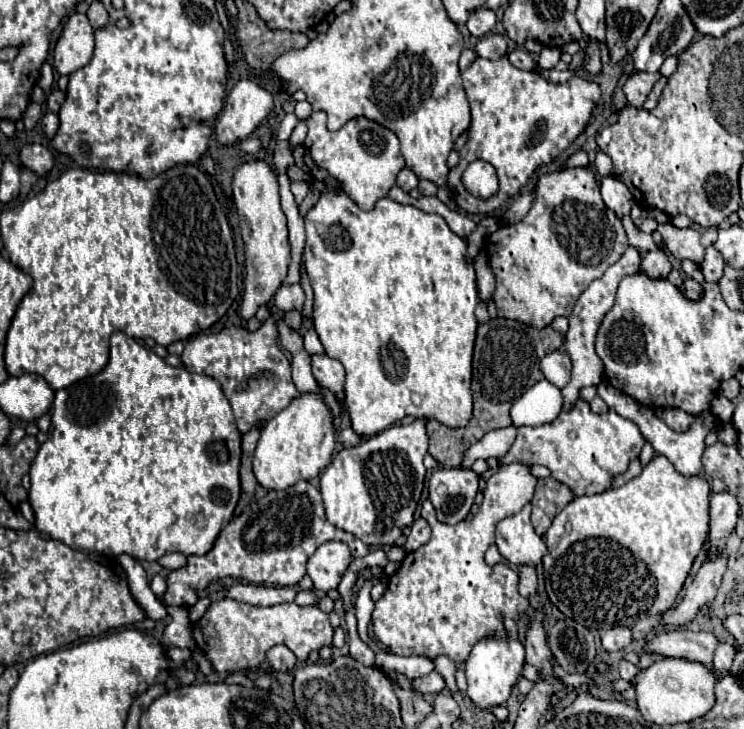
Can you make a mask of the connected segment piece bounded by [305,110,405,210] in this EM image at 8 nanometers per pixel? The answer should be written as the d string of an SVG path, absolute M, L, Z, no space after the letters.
M323 110L313 112L307 118L307 126L309 132L305 146L309 148L315 164L325 168L333 178L339 178L341 190L345 190L359 208L373 210L373 204L379 198L387 196L389 188L395 184L399 170L405 168L405 158L401 156L395 132L369 118L353 118L343 128L329 132L327 114Z

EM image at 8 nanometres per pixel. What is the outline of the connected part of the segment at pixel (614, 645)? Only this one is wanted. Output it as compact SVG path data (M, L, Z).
M611 628L601 635L602 646L605 646L607 652L617 652L623 650L629 642L633 640L633 632L631 628Z

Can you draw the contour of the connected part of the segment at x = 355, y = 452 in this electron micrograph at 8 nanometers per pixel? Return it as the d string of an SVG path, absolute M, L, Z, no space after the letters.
M417 418L409 426L395 424L361 444L353 448L343 448L331 464L321 472L321 494L323 504L327 510L327 518L333 526L337 526L343 532L351 532L367 546L393 546L395 540L401 536L405 526L413 524L413 512L417 508L417 502L421 498L423 480L425 480L425 466L423 458L429 448L427 438L427 422L423 418Z

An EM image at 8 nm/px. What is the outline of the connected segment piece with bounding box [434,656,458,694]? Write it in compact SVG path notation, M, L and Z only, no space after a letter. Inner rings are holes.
M439 656L434 660L435 669L443 676L446 688L452 693L458 691L455 681L456 666L447 656Z

